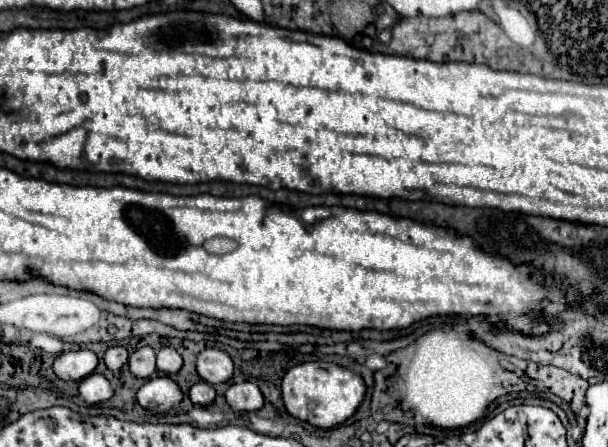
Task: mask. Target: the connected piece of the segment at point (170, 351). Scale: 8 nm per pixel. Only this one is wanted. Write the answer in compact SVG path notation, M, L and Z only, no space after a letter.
M160 348L156 354L156 366L164 374L176 374L182 366L182 356L174 348Z

